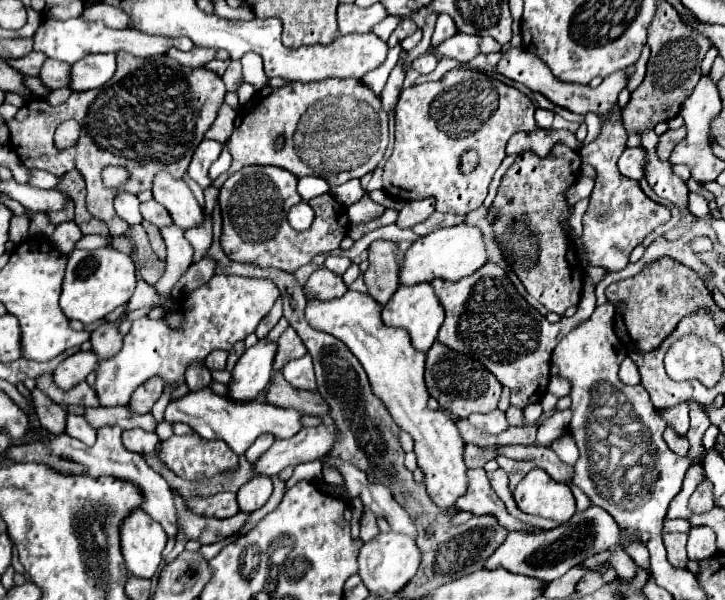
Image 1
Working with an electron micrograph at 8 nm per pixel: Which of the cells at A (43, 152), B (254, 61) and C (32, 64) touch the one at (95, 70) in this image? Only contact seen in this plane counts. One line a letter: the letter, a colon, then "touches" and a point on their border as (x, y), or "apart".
A: touches (102, 85)
B: apart
C: apart

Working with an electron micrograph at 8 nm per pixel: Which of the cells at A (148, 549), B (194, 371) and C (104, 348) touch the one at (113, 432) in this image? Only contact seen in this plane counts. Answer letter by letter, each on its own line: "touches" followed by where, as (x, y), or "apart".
A: touches (155, 521)
B: apart
C: apart

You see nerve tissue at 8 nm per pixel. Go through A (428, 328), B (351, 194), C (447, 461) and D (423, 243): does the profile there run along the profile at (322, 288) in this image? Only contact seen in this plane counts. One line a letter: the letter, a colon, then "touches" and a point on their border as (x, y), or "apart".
A: apart
B: apart
C: touches (329, 300)
D: apart

